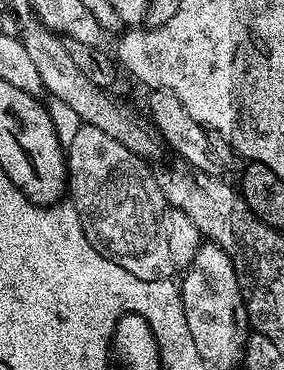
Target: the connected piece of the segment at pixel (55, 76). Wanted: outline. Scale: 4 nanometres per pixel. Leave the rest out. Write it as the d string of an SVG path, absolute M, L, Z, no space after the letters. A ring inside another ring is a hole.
M31 21L18 31L18 37L22 45L26 45L26 53L30 56L30 62L34 69L38 69L38 77L42 77L42 85L45 92L51 97L58 98L63 104L70 105L75 113L78 113L81 124L89 123L94 129L102 129L106 137L114 137L130 153L139 155L141 159L151 160L151 155L156 155L162 148L162 140L154 130L147 118L135 115L124 103L119 103L114 96L108 95L107 90L98 88L78 65L74 65L74 57L70 57L70 49L67 42L60 35L48 30L39 21Z

